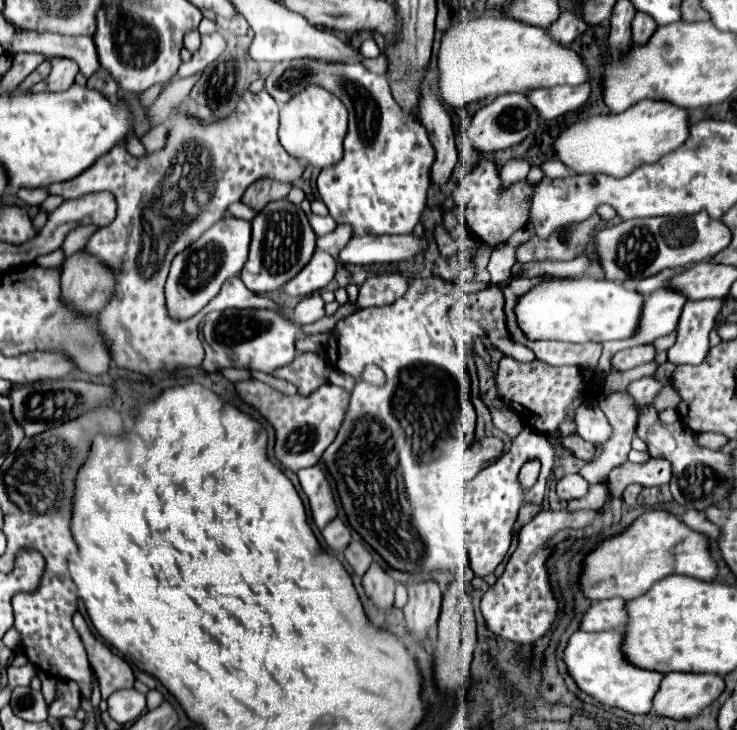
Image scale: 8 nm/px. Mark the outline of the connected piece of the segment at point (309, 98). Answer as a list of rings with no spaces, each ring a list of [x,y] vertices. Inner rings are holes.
[[[307,86],[303,92],[295,94],[281,108],[279,120],[281,146],[291,156],[299,158],[303,164],[309,164],[317,170],[327,168],[341,160],[345,134],[347,134],[347,108],[333,92],[321,86]]]

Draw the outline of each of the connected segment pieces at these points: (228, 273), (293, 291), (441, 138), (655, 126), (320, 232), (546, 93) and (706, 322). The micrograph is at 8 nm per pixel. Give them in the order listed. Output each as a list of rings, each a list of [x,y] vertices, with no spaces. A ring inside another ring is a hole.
[[[225,216],[215,226],[211,226],[197,242],[193,242],[189,248],[185,248],[181,254],[175,256],[165,284],[167,310],[173,320],[187,320],[195,316],[221,290],[227,278],[239,276],[247,260],[249,238],[251,238],[251,222]]]
[[[317,248],[311,258],[311,264],[307,264],[307,268],[303,268],[303,272],[299,272],[299,276],[295,276],[295,280],[289,280],[283,286],[283,290],[289,296],[313,294],[313,292],[325,288],[333,280],[335,268],[337,268],[335,258]]]
[[[431,84],[423,88],[423,104],[421,104],[421,124],[425,126],[431,146],[435,150],[435,162],[431,166],[431,184],[443,188],[449,180],[455,164],[457,164],[457,146],[455,146],[455,130],[449,112],[443,102],[435,96]]]
[[[641,100],[621,114],[589,116],[569,124],[551,144],[557,160],[561,160],[575,174],[607,174],[613,178],[629,176],[643,164],[653,164],[659,156],[679,148],[687,138],[689,114],[661,100]]]
[[[309,216],[309,222],[311,222],[311,228],[315,230],[315,234],[317,236],[325,236],[325,234],[329,234],[329,232],[333,232],[335,230],[335,220],[331,218],[331,216],[325,216],[325,218],[321,218],[321,216]]]
[[[579,84],[579,86],[559,86],[559,88],[539,88],[525,94],[529,104],[539,112],[541,118],[551,120],[565,112],[577,110],[585,104],[589,98],[591,86]]]
[[[697,300],[683,306],[677,324],[677,342],[667,350],[667,360],[679,364],[699,364],[709,352],[709,332],[721,310],[719,300]]]

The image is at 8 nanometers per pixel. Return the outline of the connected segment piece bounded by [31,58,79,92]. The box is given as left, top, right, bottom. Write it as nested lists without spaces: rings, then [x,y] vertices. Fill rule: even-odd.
[[[53,58],[53,70],[47,80],[39,82],[37,86],[31,88],[31,92],[61,92],[71,88],[75,84],[75,76],[79,72],[79,66],[71,60],[59,60]]]

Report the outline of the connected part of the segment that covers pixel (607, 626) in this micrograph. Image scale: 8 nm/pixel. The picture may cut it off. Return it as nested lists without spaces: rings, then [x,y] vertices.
[[[611,598],[611,600],[599,600],[591,602],[587,612],[581,618],[579,630],[587,632],[601,632],[601,630],[617,630],[625,634],[625,602],[621,598]]]

